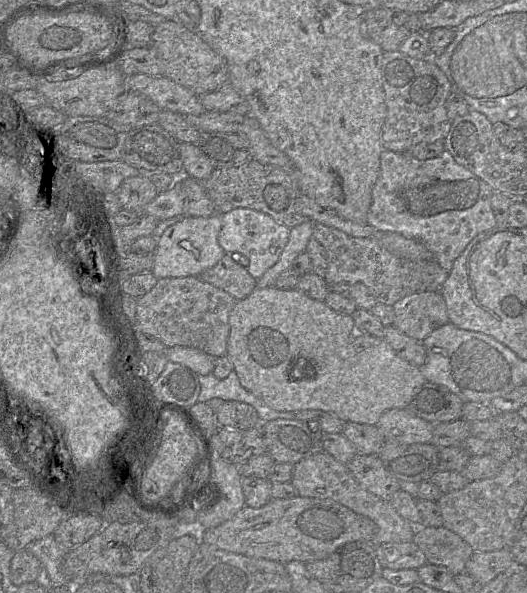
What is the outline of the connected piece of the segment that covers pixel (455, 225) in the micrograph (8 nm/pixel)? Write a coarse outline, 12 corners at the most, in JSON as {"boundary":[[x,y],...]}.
{"boundary":[[384,149],[366,223],[450,271],[497,225],[493,192],[447,150]]}

